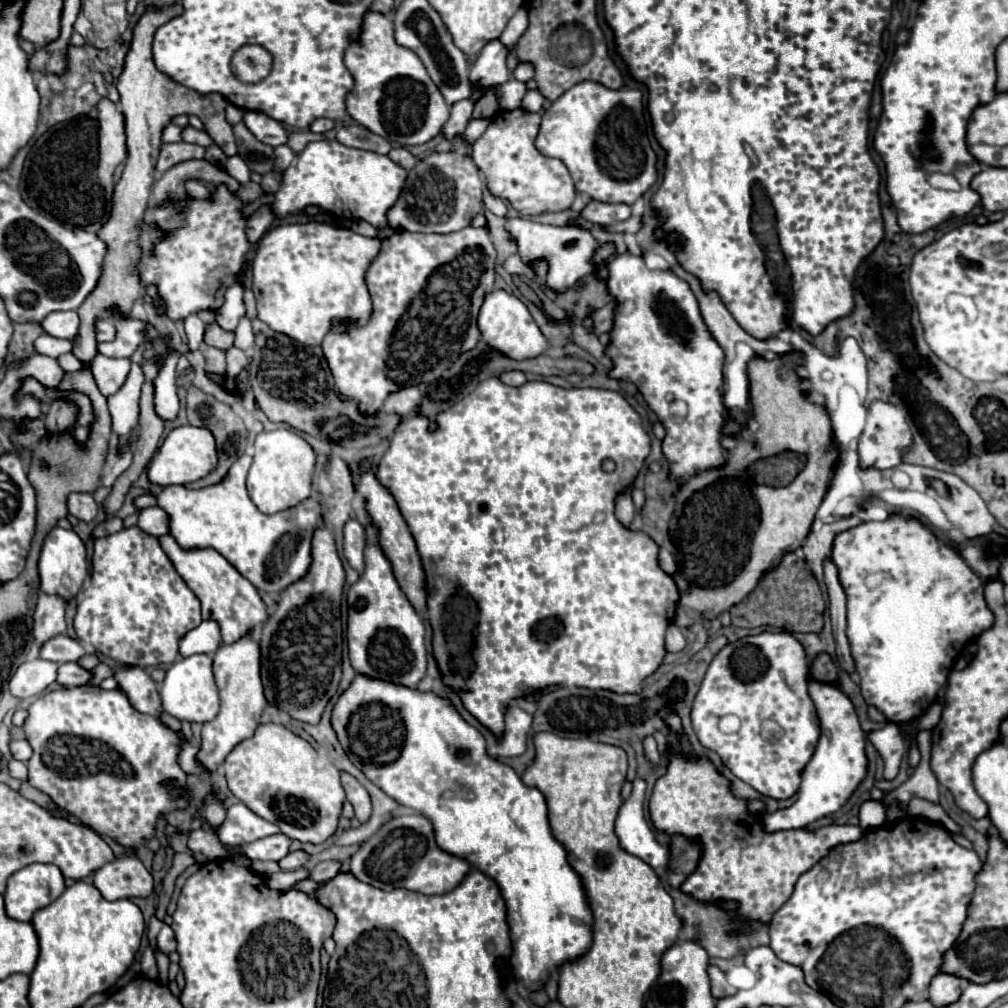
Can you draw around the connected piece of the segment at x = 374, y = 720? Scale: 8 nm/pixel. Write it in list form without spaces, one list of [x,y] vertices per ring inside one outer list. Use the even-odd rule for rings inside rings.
[[[356,674],[354,680],[350,682],[350,686],[338,696],[338,702],[334,704],[332,708],[332,728],[344,748],[344,752],[348,754],[348,758],[352,760],[352,764],[356,768],[360,768],[364,772],[364,776],[374,782],[376,786],[380,786],[390,798],[394,798],[398,804],[402,806],[408,806],[412,810],[418,810],[420,814],[424,814],[426,818],[430,818],[432,826],[434,826],[434,836],[436,836],[436,844],[448,852],[448,854],[454,854],[458,858],[464,858],[466,862],[472,862],[482,874],[490,876],[498,888],[500,888],[500,894],[506,902],[506,916],[508,916],[508,926],[510,926],[510,940],[512,940],[512,958],[510,958],[510,964],[512,964],[512,976],[522,982],[528,990],[538,990],[544,986],[544,982],[548,980],[550,976],[550,968],[552,966],[560,966],[568,960],[574,960],[578,956],[582,956],[588,946],[592,944],[592,914],[590,914],[590,908],[586,904],[586,896],[584,896],[584,888],[582,888],[582,882],[580,882],[580,876],[572,870],[572,866],[568,864],[568,858],[566,858],[566,850],[560,842],[556,842],[556,838],[552,836],[550,832],[550,826],[548,826],[548,812],[546,812],[546,800],[542,796],[542,792],[538,788],[530,788],[526,786],[518,774],[508,766],[508,764],[502,764],[500,760],[488,756],[486,752],[486,740],[484,736],[480,734],[478,728],[474,728],[472,724],[468,724],[460,714],[458,710],[452,706],[450,700],[434,694],[434,692],[420,692],[416,688],[408,688],[408,686],[402,686],[402,684],[394,684],[394,682],[386,682],[386,680],[378,680],[378,678],[370,678],[366,674]],[[372,760],[394,760],[390,764],[376,764]],[[456,784],[468,784],[474,792],[474,800],[464,800],[460,796],[456,798],[444,798],[442,796],[442,790],[444,788],[456,788]]]

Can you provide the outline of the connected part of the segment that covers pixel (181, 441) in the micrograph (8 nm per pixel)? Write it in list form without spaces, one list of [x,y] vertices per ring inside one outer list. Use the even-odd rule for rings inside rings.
[[[178,426],[174,430],[170,430],[170,434],[164,438],[162,446],[152,456],[152,460],[148,464],[148,480],[156,486],[170,486],[170,484],[186,486],[190,482],[204,478],[210,470],[216,468],[216,462],[218,462],[216,444],[214,444],[212,432],[208,428]]]

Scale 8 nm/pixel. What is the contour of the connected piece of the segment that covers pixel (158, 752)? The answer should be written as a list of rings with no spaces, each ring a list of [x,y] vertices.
[[[76,686],[42,694],[28,708],[24,734],[34,750],[28,760],[28,782],[48,794],[58,808],[76,816],[94,832],[114,838],[124,848],[138,850],[146,846],[156,834],[158,816],[168,816],[170,812],[184,810],[192,804],[188,794],[174,794],[188,786],[188,776],[178,764],[182,744],[180,736],[164,726],[156,716],[134,710],[122,690]]]

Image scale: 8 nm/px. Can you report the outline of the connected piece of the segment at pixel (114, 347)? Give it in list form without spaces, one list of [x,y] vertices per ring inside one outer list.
[[[136,318],[116,320],[116,338],[112,342],[100,344],[100,354],[110,358],[130,358],[138,346],[146,342],[146,322]]]

